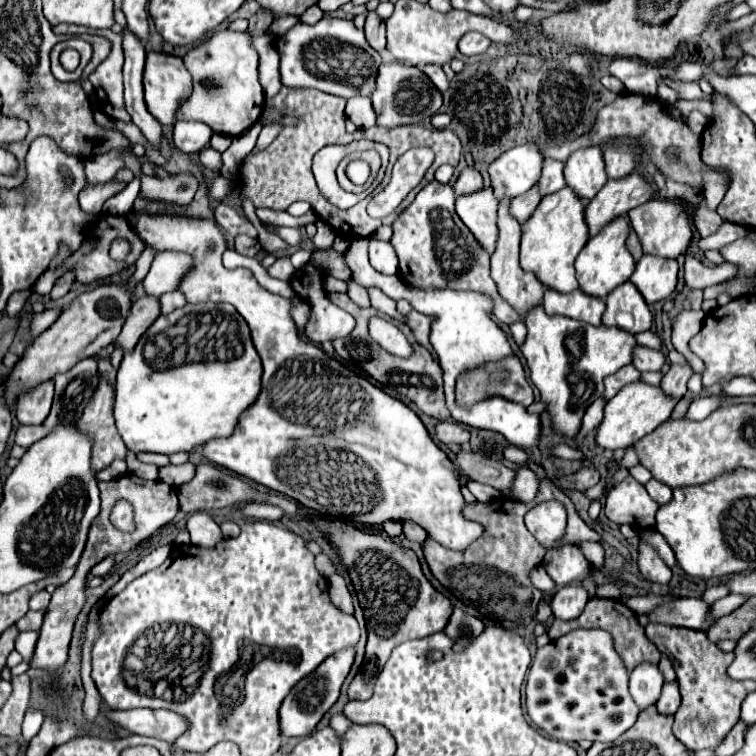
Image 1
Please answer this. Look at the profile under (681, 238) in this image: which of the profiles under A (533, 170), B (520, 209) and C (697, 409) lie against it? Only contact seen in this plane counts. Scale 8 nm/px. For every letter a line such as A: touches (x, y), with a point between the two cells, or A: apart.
A: apart
B: apart
C: apart

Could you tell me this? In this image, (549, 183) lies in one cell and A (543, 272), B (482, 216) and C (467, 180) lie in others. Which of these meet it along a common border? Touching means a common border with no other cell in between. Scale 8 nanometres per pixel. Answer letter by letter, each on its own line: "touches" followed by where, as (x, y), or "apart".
A: touches (554, 191)
B: apart
C: apart

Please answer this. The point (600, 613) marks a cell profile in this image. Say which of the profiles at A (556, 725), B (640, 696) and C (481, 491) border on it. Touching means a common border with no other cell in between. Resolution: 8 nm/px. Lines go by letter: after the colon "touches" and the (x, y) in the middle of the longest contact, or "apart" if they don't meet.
A: touches (599, 629)
B: touches (642, 663)
C: apart

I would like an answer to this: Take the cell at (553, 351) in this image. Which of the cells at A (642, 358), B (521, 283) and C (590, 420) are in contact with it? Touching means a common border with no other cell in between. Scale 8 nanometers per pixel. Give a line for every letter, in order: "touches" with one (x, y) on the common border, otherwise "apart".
A: touches (632, 353)
B: touches (531, 310)
C: touches (584, 413)

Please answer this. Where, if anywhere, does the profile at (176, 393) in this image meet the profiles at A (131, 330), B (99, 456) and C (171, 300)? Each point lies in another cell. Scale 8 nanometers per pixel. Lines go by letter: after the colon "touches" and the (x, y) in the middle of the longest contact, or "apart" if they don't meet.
A: touches (142, 335)
B: touches (114, 420)
C: touches (173, 310)

